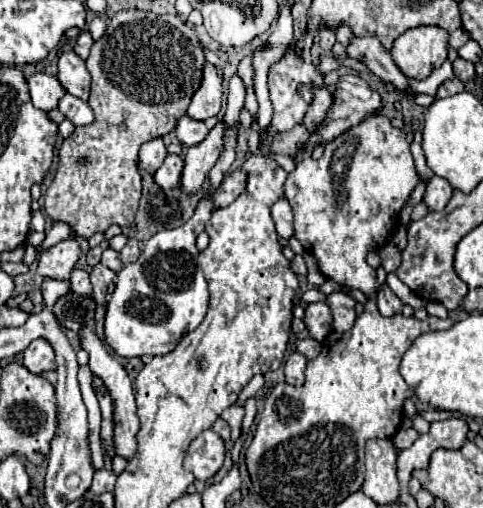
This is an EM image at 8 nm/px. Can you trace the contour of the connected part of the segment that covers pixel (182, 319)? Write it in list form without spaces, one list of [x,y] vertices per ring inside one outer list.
[[[236,74],[228,82],[228,108],[224,114],[224,122],[228,124],[228,128],[226,128],[226,138],[224,138],[224,152],[208,174],[210,188],[198,202],[192,218],[180,228],[156,232],[146,242],[140,258],[132,264],[126,264],[118,272],[116,288],[106,306],[104,340],[122,358],[134,358],[134,356],[146,356],[146,354],[158,356],[158,354],[172,352],[178,340],[186,332],[192,332],[206,314],[208,284],[202,276],[202,270],[196,264],[198,260],[196,236],[204,230],[206,222],[210,220],[210,214],[214,210],[212,194],[222,182],[224,172],[234,162],[236,128],[238,128],[240,110],[244,108],[244,96],[246,96],[246,90],[242,86],[242,80]]]

